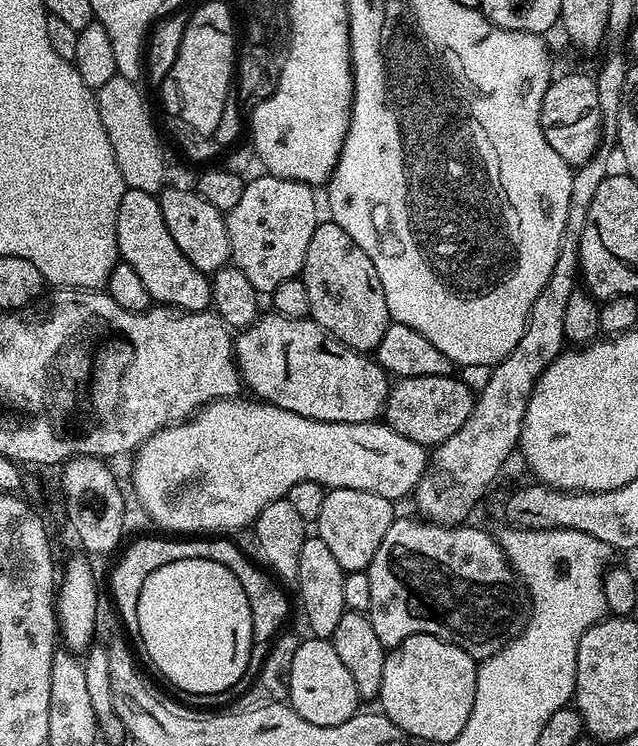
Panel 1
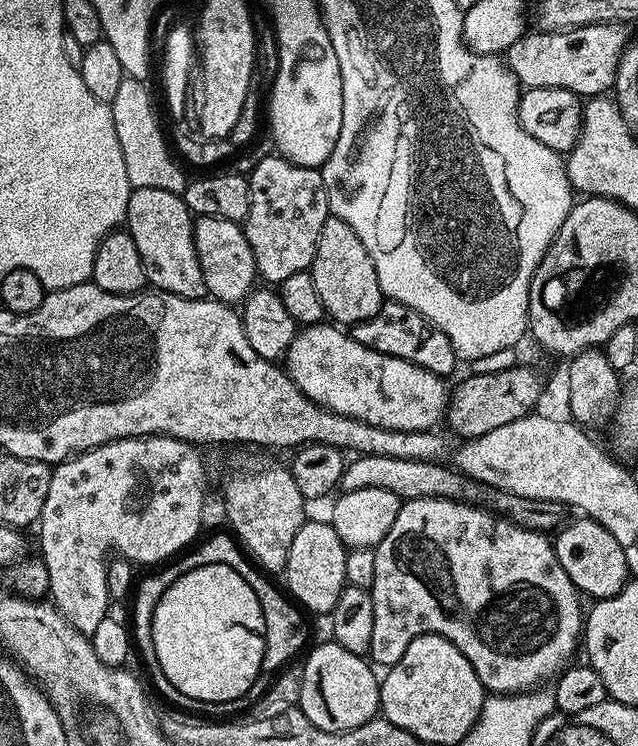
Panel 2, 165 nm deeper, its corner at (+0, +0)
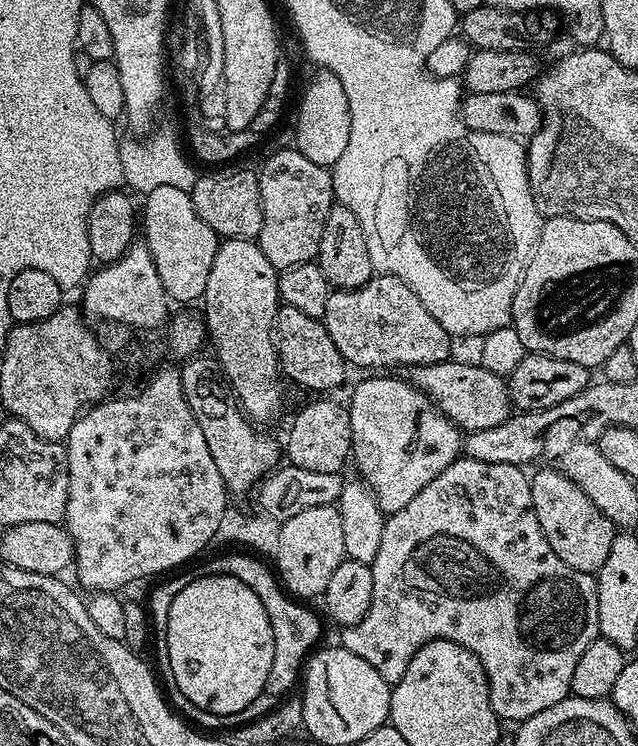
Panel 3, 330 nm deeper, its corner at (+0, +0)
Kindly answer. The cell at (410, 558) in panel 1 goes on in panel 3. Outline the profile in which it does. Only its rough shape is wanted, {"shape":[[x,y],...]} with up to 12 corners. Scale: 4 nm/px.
{"shape":[[458,458],[385,519],[342,647],[389,686],[470,650],[501,721],[600,636],[518,464]]}

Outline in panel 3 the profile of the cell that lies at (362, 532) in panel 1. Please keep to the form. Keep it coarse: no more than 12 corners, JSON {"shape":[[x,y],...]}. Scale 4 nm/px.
{"shape":[[396,374],[352,392],[351,459],[384,513],[462,452],[462,432]]}

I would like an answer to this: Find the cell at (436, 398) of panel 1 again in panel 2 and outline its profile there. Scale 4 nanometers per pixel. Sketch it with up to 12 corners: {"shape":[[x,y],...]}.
{"shape":[[532,368],[469,374],[446,413],[460,438],[529,415],[544,392]]}

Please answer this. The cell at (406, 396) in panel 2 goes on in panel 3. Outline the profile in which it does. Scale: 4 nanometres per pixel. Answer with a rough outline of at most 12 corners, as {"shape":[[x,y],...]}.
{"shape":[[449,358],[407,379],[465,433],[514,412],[505,377]]}

